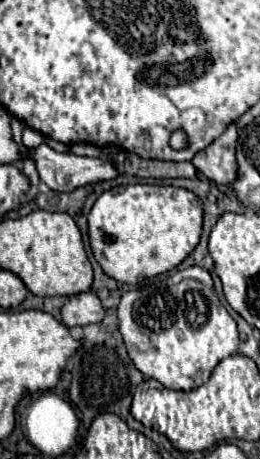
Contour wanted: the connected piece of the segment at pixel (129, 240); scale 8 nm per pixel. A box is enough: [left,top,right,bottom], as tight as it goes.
[88,185,202,285]

